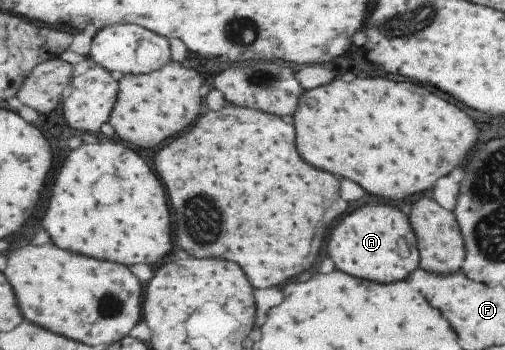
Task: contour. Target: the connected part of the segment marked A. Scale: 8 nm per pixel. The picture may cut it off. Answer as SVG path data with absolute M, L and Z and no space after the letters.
M391 203L365 205L353 211L331 231L327 251L337 263L337 269L379 283L393 283L409 277L409 273L420 268L422 260L410 217Z

